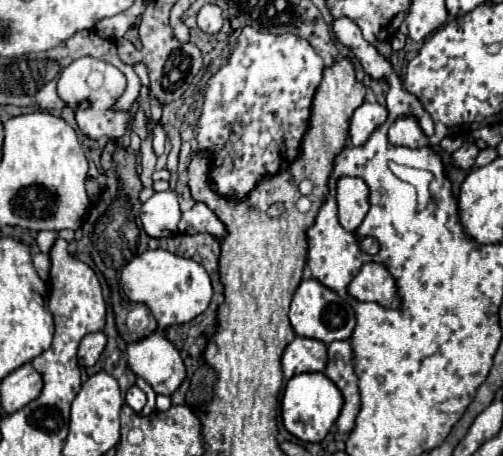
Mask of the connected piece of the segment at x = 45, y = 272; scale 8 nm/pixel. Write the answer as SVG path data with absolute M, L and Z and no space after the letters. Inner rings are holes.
M37 253L33 257L33 265L35 265L39 277L47 281L47 277L49 277L49 255L47 253Z

